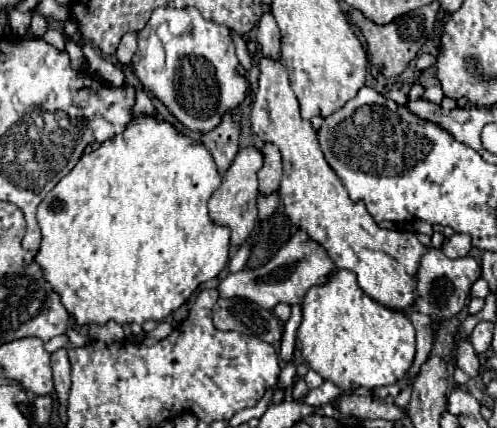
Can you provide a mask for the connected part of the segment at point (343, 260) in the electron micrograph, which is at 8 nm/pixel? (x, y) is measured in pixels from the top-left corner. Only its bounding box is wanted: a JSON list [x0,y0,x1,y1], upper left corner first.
[251,56,427,314]

